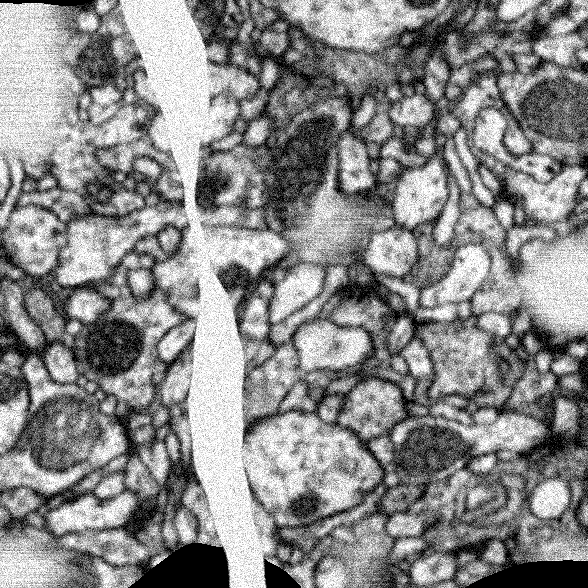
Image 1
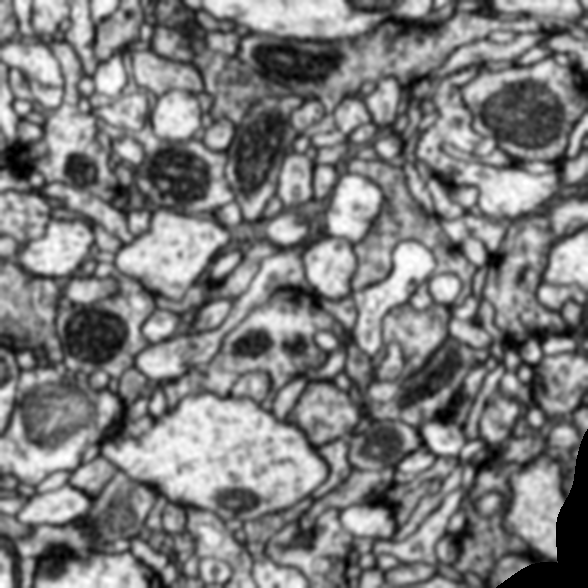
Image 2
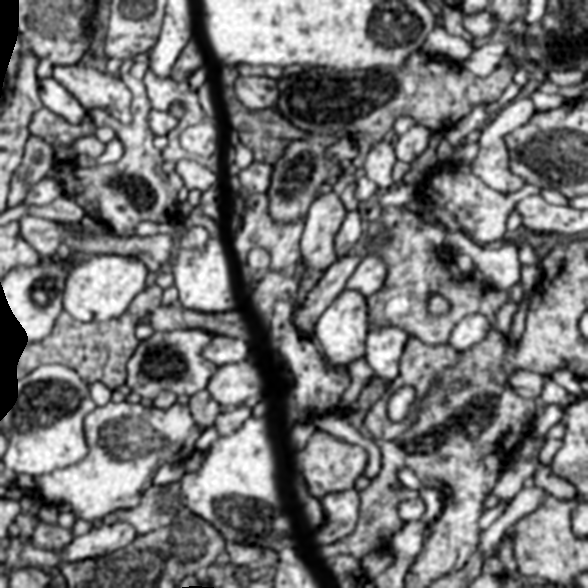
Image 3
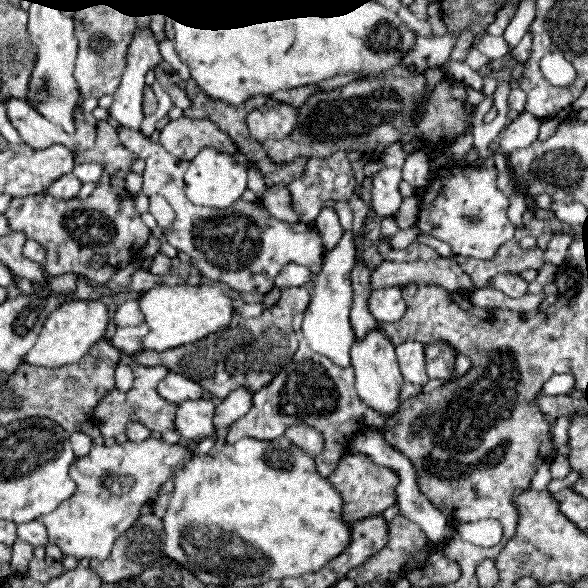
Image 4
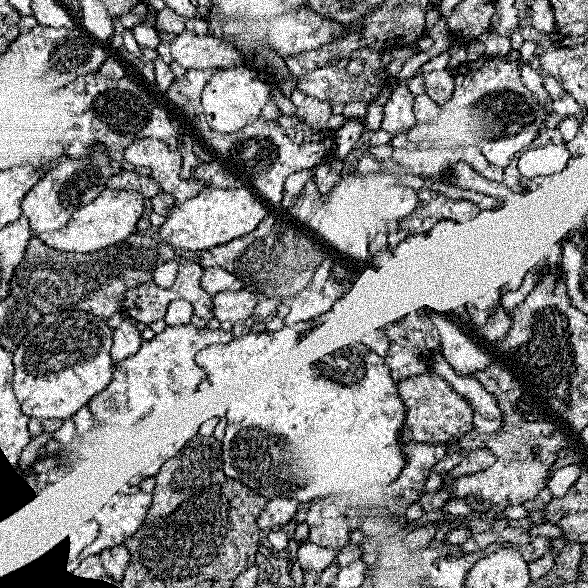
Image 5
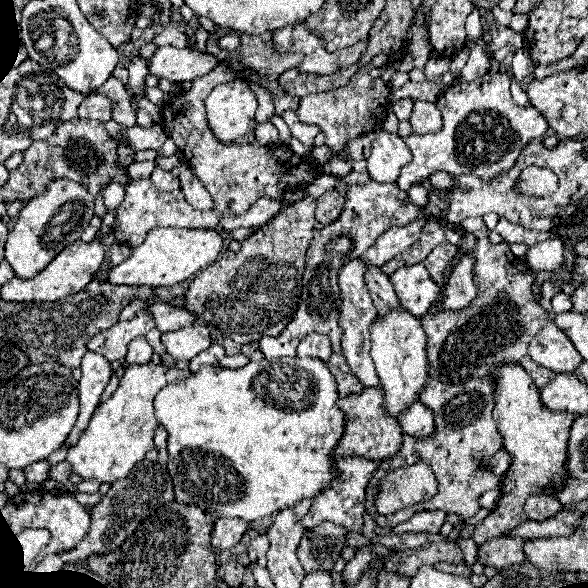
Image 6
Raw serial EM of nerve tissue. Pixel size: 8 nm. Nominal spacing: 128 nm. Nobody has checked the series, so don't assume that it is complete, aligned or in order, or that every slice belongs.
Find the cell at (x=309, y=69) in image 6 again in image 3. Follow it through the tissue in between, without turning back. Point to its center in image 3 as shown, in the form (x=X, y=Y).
(x=258, y=92)

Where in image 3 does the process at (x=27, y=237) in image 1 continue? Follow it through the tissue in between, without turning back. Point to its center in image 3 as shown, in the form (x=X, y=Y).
(x=45, y=236)

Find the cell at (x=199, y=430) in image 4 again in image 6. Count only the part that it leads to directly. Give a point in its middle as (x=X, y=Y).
(x=184, y=345)

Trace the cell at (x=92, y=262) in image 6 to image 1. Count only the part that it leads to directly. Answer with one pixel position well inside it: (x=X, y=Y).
(x=98, y=243)

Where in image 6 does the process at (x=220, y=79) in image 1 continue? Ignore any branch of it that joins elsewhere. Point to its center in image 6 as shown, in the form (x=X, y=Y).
(x=177, y=66)

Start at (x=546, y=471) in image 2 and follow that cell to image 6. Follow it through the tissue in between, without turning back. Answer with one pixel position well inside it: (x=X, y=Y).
(x=537, y=438)

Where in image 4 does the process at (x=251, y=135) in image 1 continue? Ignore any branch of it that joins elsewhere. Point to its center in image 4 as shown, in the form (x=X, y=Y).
(x=277, y=199)

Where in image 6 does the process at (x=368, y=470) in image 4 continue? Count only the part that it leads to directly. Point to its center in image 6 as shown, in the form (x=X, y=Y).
(x=370, y=434)

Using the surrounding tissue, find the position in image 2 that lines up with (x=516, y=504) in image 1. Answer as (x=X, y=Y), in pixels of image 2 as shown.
(x=460, y=507)

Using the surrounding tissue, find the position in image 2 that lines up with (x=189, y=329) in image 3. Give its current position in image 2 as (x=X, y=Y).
(x=117, y=301)

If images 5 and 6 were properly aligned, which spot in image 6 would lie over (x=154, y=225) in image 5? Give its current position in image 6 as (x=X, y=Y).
(x=120, y=265)

